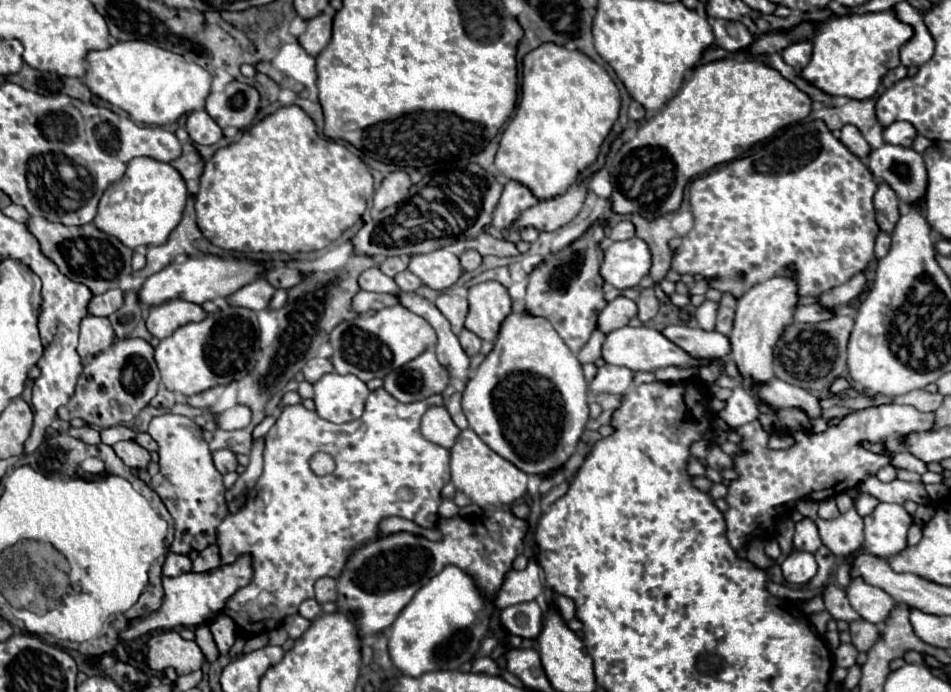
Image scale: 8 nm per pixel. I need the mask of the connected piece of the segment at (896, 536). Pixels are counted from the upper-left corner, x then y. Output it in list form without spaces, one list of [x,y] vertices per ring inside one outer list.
[[[879,503],[871,515],[865,517],[865,551],[889,559],[897,551],[903,551],[907,547],[907,529],[913,523],[909,513],[903,509],[903,505],[897,503]]]

